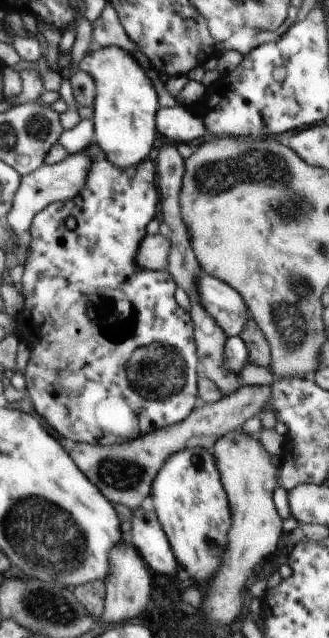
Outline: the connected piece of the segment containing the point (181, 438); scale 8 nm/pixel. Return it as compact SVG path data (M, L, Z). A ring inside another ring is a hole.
M245 385L239 387L235 393L223 396L216 402L198 402L194 411L179 425L163 427L153 433L141 435L135 441L127 441L119 445L91 445L90 443L78 443L75 451L70 452L83 473L87 473L95 485L99 485L103 493L115 504L126 505L137 511L145 497L151 493L151 486L159 470L166 464L170 455L175 455L184 449L213 449L213 446L221 437L242 429L250 417L258 416L259 412L270 402L270 385Z

